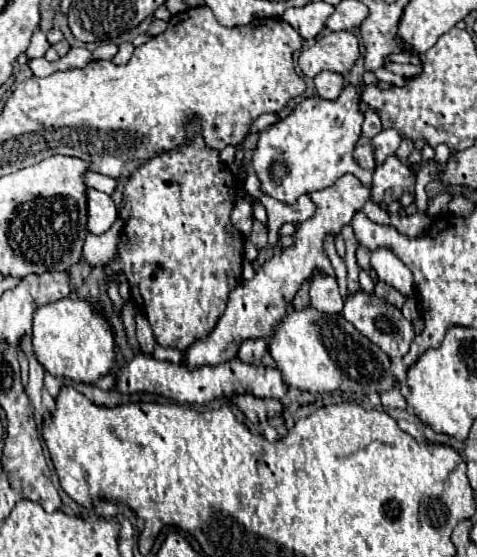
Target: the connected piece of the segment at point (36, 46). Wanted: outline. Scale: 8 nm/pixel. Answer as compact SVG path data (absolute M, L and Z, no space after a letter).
M36 31L34 35L32 35L32 41L30 41L30 47L28 47L28 51L26 51L26 55L30 57L30 59L34 59L34 57L44 57L44 53L50 49L50 43L46 41L46 35L42 33L42 31Z

